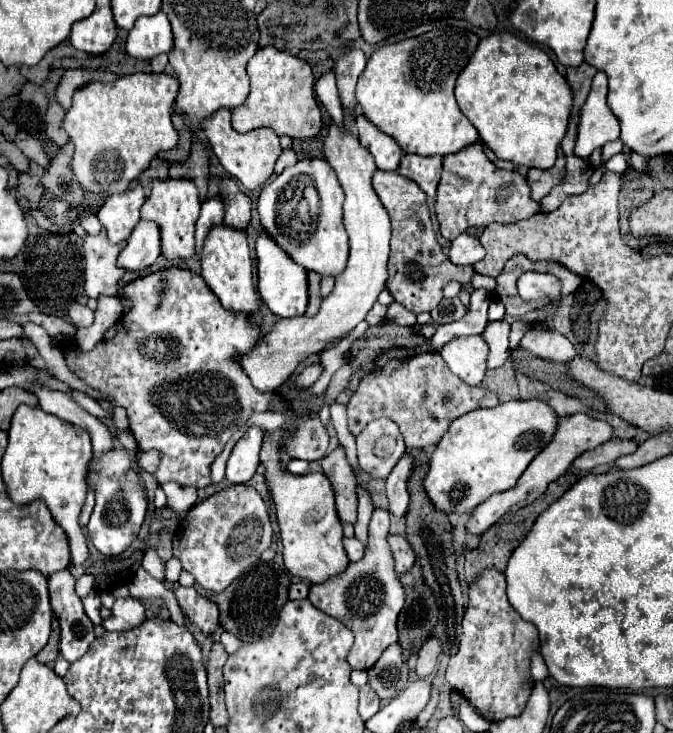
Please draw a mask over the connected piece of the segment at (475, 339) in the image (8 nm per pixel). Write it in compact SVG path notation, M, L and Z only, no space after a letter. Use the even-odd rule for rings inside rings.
M460 336L440 348L440 356L448 368L466 384L478 386L486 372L488 346L482 336Z

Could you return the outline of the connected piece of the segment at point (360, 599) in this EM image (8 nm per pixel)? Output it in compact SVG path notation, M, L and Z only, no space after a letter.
M376 508L368 528L368 546L364 550L364 558L358 562L350 562L342 574L332 576L322 584L310 586L308 600L318 610L340 620L354 632L354 646L348 654L348 664L354 670L372 668L372 664L376 664L384 648L398 642L396 622L398 612L404 606L404 586L394 570L394 556L386 540L388 526L390 526L388 510Z

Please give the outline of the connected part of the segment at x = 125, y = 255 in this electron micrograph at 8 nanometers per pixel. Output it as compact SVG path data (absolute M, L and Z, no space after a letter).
M140 220L122 248L118 264L126 270L140 270L154 264L160 256L160 238L160 226L156 222Z

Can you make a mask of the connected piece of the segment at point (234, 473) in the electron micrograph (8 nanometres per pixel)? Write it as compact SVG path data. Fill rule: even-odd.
M246 430L236 442L226 462L226 478L232 484L246 484L258 468L258 452L262 446L262 430Z

